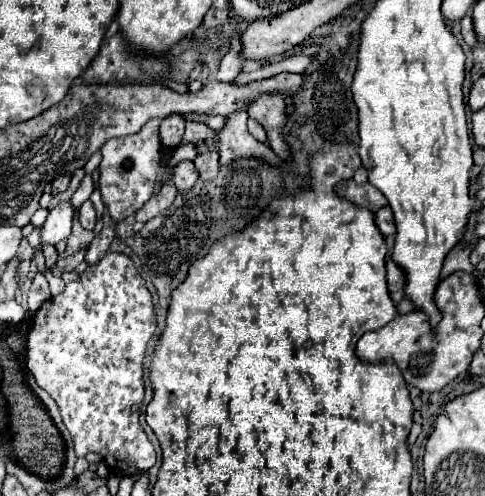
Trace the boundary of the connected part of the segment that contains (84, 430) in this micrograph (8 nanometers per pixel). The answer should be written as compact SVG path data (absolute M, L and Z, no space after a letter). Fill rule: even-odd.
M105 254L97 264L65 286L59 296L49 298L35 314L33 328L27 340L27 370L35 382L55 400L63 424L75 442L77 456L95 452L103 458L111 474L133 476L147 472L157 456L153 444L147 440L141 424L139 410L143 404L143 354L147 342L157 330L151 294L145 280L139 276L133 260L127 254Z

